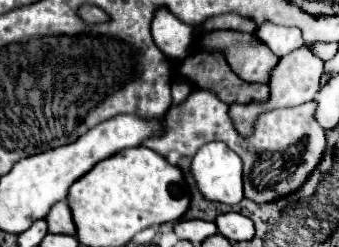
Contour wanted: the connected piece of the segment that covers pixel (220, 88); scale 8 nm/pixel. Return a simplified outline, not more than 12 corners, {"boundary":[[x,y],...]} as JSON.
{"boundary":[[221,51],[185,59],[185,77],[221,101],[261,103],[269,87],[239,79]]}

